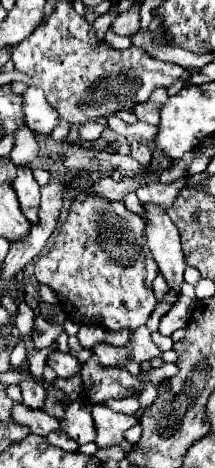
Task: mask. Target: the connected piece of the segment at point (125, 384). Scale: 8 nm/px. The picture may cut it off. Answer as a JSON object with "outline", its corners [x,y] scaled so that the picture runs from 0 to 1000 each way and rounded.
{"outline":[[[451,756],[386,778],[386,829],[433,863],[470,863],[498,850],[600,850],[647,833],[647,808],[591,786],[479,782]]]}

